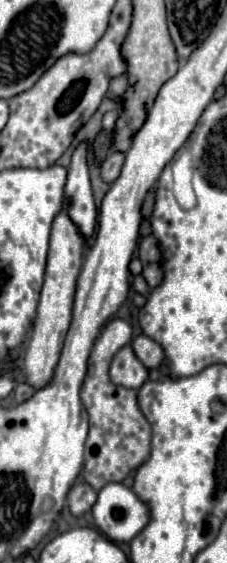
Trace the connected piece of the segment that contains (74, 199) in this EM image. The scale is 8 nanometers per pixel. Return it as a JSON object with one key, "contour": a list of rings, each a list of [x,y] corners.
{"contour":[[[81,142],[71,158],[71,166],[67,168],[67,184],[65,198],[69,200],[69,216],[79,226],[79,232],[89,238],[95,230],[97,210],[91,196],[89,168],[87,168],[87,142]]]}

